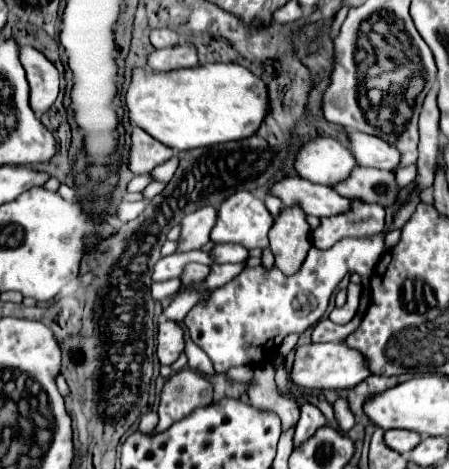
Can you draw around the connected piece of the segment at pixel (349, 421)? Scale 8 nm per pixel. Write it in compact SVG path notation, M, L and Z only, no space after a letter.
M339 399L335 405L335 421L337 421L337 427L343 431L343 433L349 433L351 427L355 425L355 419L353 419L353 413L349 411L347 407L347 401L345 399Z

